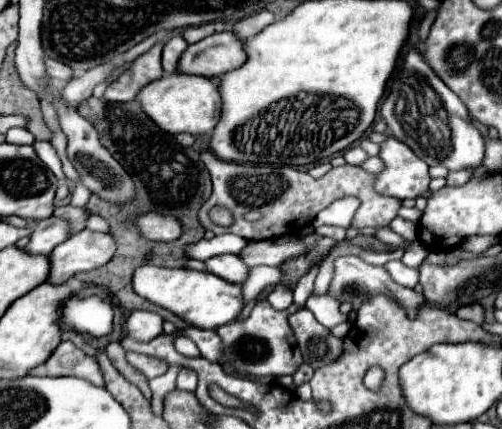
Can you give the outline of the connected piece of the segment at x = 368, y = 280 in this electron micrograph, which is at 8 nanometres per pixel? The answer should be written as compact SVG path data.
M340 257L340 259L336 259L336 273L334 273L334 279L332 279L332 285L330 285L330 295L332 297L336 297L340 303L352 301L352 305L358 309L360 303L368 295L374 295L374 293L386 293L386 295L392 295L394 299L400 299L400 303L406 307L410 319L416 317L416 311L420 307L418 303L424 301L424 297L420 293L414 293L414 289L408 289L408 287L402 287L402 285L394 283L384 267L368 265L358 257Z

